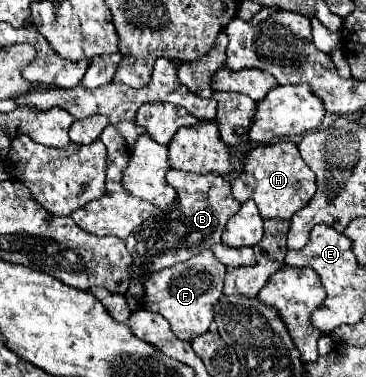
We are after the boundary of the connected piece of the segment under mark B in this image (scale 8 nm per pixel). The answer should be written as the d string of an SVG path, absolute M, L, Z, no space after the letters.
M173 169L167 173L167 183L177 189L179 205L169 215L147 219L127 237L127 249L133 255L133 269L131 269L131 285L125 297L131 311L135 311L141 303L143 275L151 271L159 271L163 267L173 267L175 263L181 263L201 253L203 249L221 243L221 233L225 229L225 223L241 207L241 203L237 203L237 199L231 193L229 181L219 177L217 173L197 175L197 173L185 173Z

